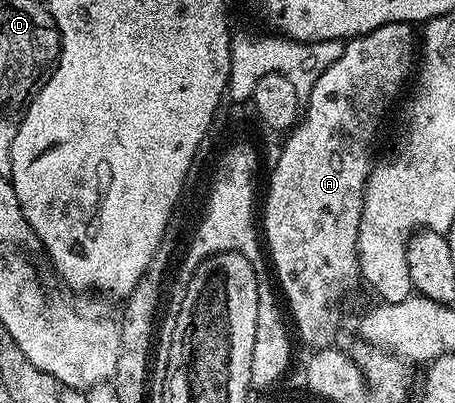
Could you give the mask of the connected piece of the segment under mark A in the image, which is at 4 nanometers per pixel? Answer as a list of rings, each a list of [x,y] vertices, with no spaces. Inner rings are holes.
[[[388,23],[379,25],[379,29],[371,29],[371,33],[366,35],[356,35],[345,43],[343,53],[339,53],[339,59],[332,62],[331,66],[323,69],[319,73],[319,81],[311,89],[307,97],[307,102],[303,107],[303,114],[299,122],[284,136],[285,144],[281,147],[281,152],[277,155],[277,164],[273,167],[273,172],[269,175],[269,192],[265,195],[265,227],[263,223],[263,243],[267,248],[268,258],[271,260],[271,267],[277,270],[275,279],[281,282],[281,287],[285,290],[285,299],[289,302],[289,307],[293,310],[293,319],[297,322],[297,331],[310,343],[310,348],[320,349],[328,347],[334,342],[337,330],[341,327],[341,315],[337,312],[337,307],[333,302],[340,297],[344,291],[352,289],[359,283],[361,265],[357,256],[357,238],[359,237],[359,217],[363,209],[363,197],[365,196],[365,182],[369,172],[373,170],[375,156],[373,156],[373,142],[377,139],[377,130],[381,127],[381,118],[385,115],[385,110],[393,103],[393,98],[401,91],[401,86],[410,78],[415,67],[415,39],[413,43],[414,28],[407,23]]]

